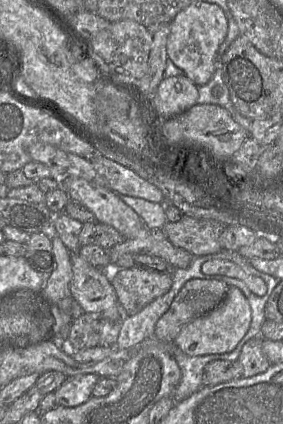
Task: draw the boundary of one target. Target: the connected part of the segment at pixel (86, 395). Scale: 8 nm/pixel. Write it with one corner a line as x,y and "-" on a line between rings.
83,374
67,378
54,392
57,405
75,407
85,403
92,396
93,387
100,378
96,374

